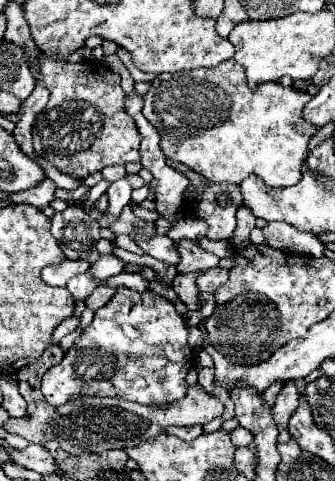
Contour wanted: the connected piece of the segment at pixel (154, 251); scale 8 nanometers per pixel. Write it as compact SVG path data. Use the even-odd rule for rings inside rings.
M137 236L135 242L145 250L145 254L165 262L167 266L179 266L181 258L179 258L179 252L175 248L175 242L167 236L157 236L151 238L151 240L143 240L143 236Z

